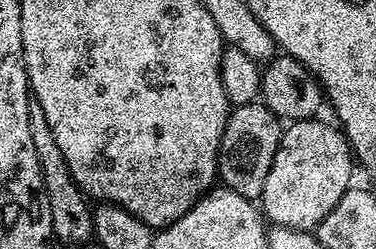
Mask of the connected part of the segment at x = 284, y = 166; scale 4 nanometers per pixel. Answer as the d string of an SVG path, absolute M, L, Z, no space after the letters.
M321 120L294 121L281 134L281 146L271 163L271 171L267 171L267 183L263 183L263 195L259 198L264 216L274 226L283 229L316 230L317 225L327 219L327 214L335 208L335 203L339 203L339 199L343 199L343 195L351 187L352 181L349 180L353 177L355 157L349 148L349 140L336 124L328 125Z

